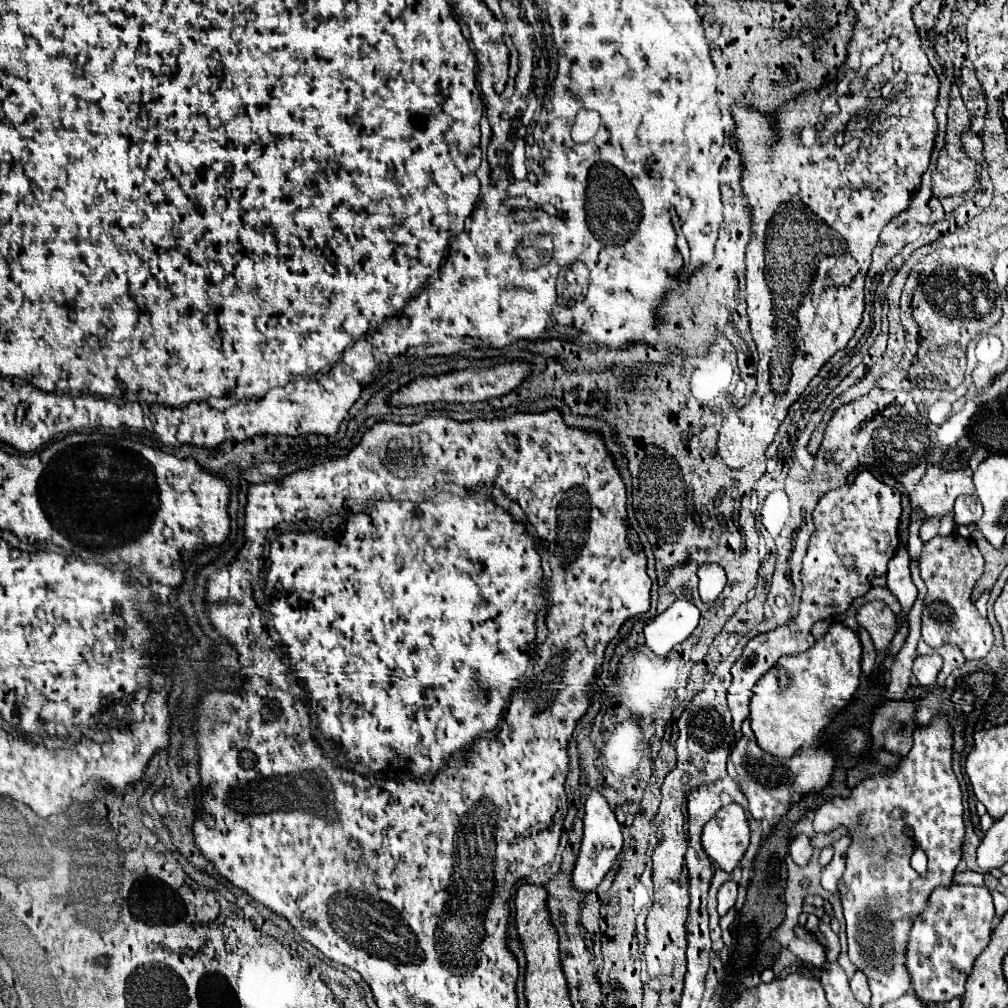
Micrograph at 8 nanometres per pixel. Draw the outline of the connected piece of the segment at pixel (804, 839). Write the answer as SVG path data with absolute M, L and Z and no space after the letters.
M798 834L798 836L790 842L788 848L790 848L788 852L790 852L792 860L794 860L798 866L806 866L806 864L810 862L810 858L812 858L812 852L814 852L812 840L810 840L810 836L806 836L806 834Z

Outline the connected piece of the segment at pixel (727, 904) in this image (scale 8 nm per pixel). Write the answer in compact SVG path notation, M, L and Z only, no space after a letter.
M724 882L718 890L718 914L724 916L736 902L736 892L738 892L738 884L736 882Z

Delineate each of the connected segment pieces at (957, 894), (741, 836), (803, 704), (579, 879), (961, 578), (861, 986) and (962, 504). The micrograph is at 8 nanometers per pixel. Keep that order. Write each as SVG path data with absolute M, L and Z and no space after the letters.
M951 885L950 888L936 888L930 894L926 908L912 920L910 940L906 944L906 970L910 972L912 990L922 1002L946 1002L964 996L966 978L972 972L974 960L984 952L992 934L994 904L985 886Z
M740 804L722 806L706 822L702 832L704 852L724 872L732 872L740 864L748 848L748 840L750 840L750 828Z
M834 622L828 628L826 636L822 640L818 640L806 652L796 654L796 656L782 656L776 662L776 666L770 668L770 672L766 672L758 680L758 684L754 686L754 694L750 698L750 724L752 724L758 746L764 752L770 752L772 756L790 758L804 746L804 740L812 742L814 734L818 734L824 728L824 724L828 722L828 712L832 708L842 710L852 700L852 696L858 688L858 678L862 674L860 652L862 652L862 646L860 646L858 634L852 628L844 626L842 622Z
M592 790L586 798L584 836L582 836L582 846L580 846L580 852L578 852L574 870L572 870L572 878L570 878L572 888L578 892L594 892L598 888L598 884L602 882L602 878L612 868L620 850L622 850L622 828L614 816L614 812L610 810L606 798L600 792Z
M952 532L948 536L936 534L928 540L920 554L920 576L928 588L924 598L922 612L922 638L930 648L940 648L944 644L954 644L962 650L966 660L984 658L994 644L992 626L986 618L982 618L970 600L972 588L984 572L984 558L970 538L962 538Z
M856 970L856 974L850 980L850 988L858 1002L862 1002L864 1006L870 1006L870 988L868 988L868 982L862 970Z
M958 496L954 504L954 520L958 526L972 526L982 516L982 504L976 496Z

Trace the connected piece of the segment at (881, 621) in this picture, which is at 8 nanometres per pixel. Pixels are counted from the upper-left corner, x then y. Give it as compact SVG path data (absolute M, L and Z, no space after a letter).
M884 602L864 604L856 614L856 622L872 636L878 652L886 650L896 634L896 616Z

